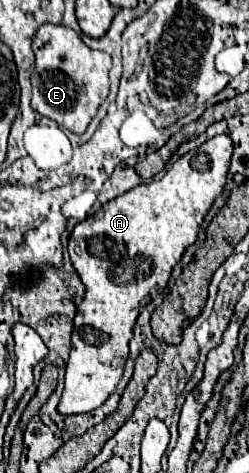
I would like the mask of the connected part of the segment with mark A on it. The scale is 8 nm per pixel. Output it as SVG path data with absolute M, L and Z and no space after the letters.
M225 134L215 136L215 138L207 140L207 142L203 142L199 148L189 150L187 154L183 154L183 156L165 172L165 176L163 176L161 180L143 182L143 184L139 184L139 186L127 190L125 194L121 194L121 196L109 200L109 202L103 206L103 210L101 210L99 214L95 214L95 216L83 220L83 222L79 222L79 224L73 228L73 232L71 232L71 236L69 236L69 246L67 246L67 248L69 248L69 256L71 256L73 268L77 270L77 274L79 274L83 286L85 286L85 296L83 296L83 302L77 306L77 314L75 314L75 318L73 318L71 352L69 352L69 360L67 360L65 388L63 388L59 406L57 406L57 412L59 412L59 414L69 416L69 414L91 412L91 410L95 410L97 406L101 406L101 404L109 398L109 394L115 390L115 386L119 384L121 374L123 374L123 364L125 364L125 360L127 360L127 356L129 356L129 340L131 340L131 336L133 336L133 324L135 324L139 312L145 308L145 304L147 304L153 296L157 296L157 294L167 286L167 280L169 280L169 276L171 276L171 270L173 270L175 262L181 258L181 254L185 252L185 248L197 240L197 228L199 228L199 224L203 222L203 218L205 218L209 206L213 204L213 200L221 194L221 190L223 190L223 186L225 186L225 178L227 178L229 164L231 164L231 154L233 154L233 142L231 142L231 138L225 136Z

